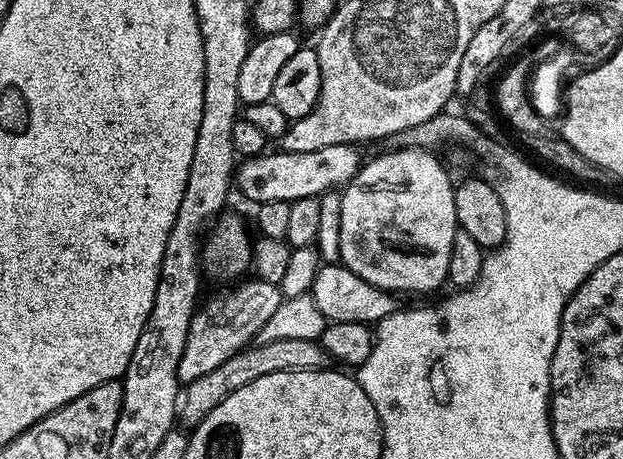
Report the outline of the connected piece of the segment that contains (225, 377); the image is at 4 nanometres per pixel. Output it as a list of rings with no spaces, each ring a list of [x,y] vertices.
[[[274,340],[254,344],[240,353],[230,356],[226,364],[218,364],[214,372],[200,376],[198,380],[187,383],[182,390],[182,401],[178,406],[179,421],[185,427],[195,428],[230,392],[238,392],[242,384],[250,384],[250,380],[258,380],[258,376],[270,376],[270,372],[294,372],[295,370],[323,370],[329,365],[328,353],[320,346],[319,341],[310,340]]]

